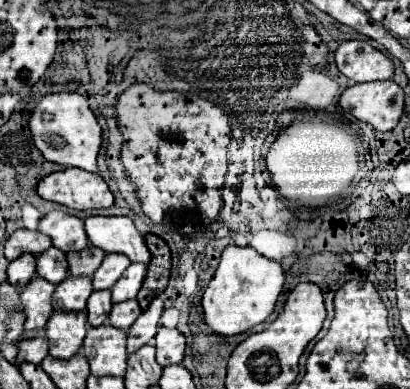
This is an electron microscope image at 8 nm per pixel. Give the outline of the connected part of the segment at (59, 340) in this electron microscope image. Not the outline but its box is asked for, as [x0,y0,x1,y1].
[45,311,87,359]

